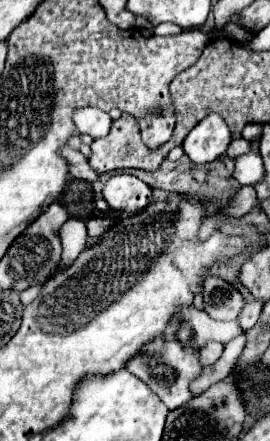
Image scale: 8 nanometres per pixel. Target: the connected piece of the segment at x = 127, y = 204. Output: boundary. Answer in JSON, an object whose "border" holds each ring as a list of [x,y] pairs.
{"border":[[[116,174],[104,184],[102,196],[108,202],[112,212],[132,214],[132,212],[138,212],[138,208],[144,208],[150,204],[152,188],[136,176]]]}

